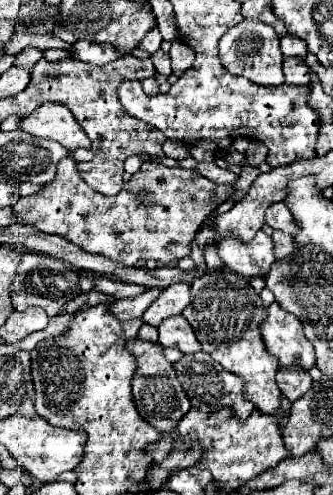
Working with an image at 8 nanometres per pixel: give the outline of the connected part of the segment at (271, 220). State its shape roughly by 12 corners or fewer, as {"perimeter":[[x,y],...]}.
{"perimeter":[[283,201],[265,211],[265,223],[295,235],[297,225]]}

